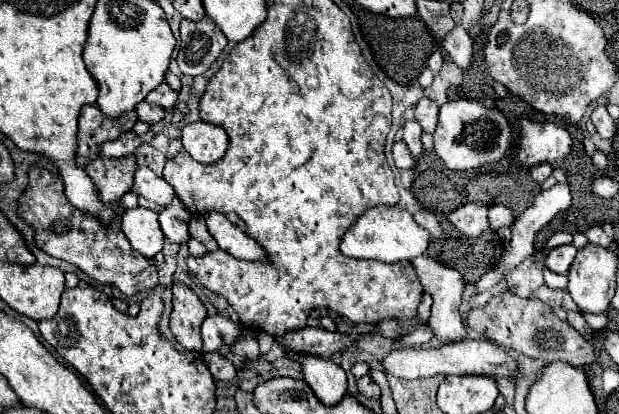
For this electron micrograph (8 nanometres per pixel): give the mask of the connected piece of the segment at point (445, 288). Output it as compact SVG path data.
M420 255L412 261L420 281L422 281L422 287L424 291L428 291L434 299L434 305L432 305L432 315L430 315L430 321L428 325L432 327L434 331L434 337L442 339L444 343L450 343L450 341L458 341L458 339L466 339L466 329L462 325L462 319L460 319L460 313L458 313L458 307L462 303L462 293L464 293L464 277L460 275L460 271L452 265L446 265L446 263L440 263L436 261L434 257L430 255Z

